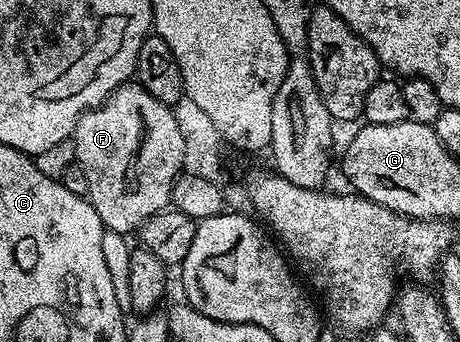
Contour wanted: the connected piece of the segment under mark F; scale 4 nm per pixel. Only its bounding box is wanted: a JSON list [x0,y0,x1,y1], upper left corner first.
[73,82,187,233]

